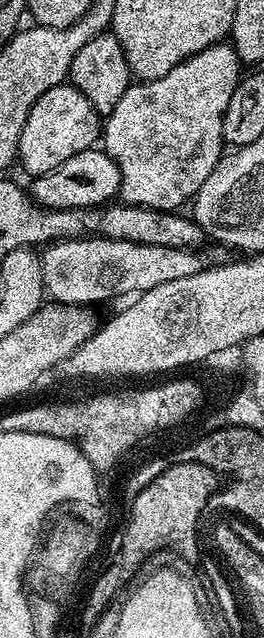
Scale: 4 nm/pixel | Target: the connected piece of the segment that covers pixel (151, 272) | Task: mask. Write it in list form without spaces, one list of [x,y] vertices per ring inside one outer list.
[[[100,237],[62,239],[48,244],[40,252],[45,294],[54,303],[78,305],[94,305],[93,303],[101,303],[104,299],[117,299],[120,295],[133,297],[142,291],[155,289],[155,285],[167,285],[167,281],[180,281],[182,277],[195,277],[195,273],[204,271],[207,266],[207,260],[202,251],[192,247],[169,248],[163,245],[115,241]]]

